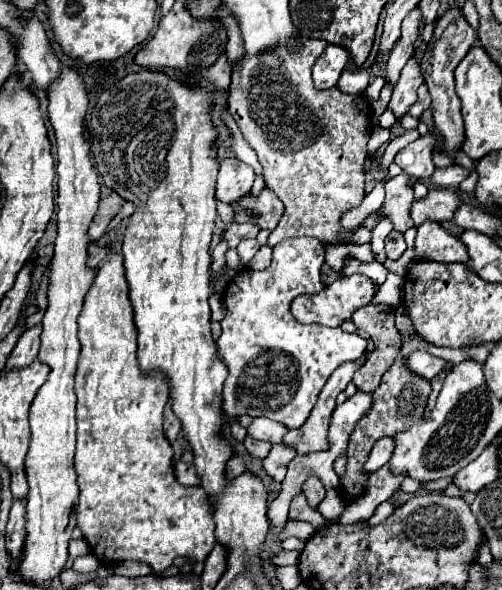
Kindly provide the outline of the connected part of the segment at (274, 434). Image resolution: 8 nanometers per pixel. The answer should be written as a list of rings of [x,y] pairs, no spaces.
[[[253,418],[253,424],[247,428],[247,432],[255,438],[255,440],[265,440],[271,444],[283,442],[285,434],[287,434],[287,426],[269,420],[269,418]]]

